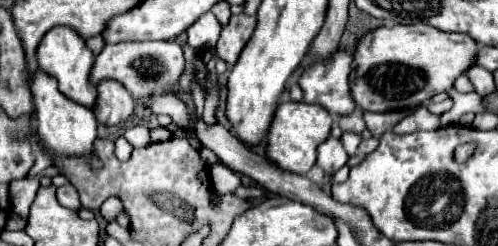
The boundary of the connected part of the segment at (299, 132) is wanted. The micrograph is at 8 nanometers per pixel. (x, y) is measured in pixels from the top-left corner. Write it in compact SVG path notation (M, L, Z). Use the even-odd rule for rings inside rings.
M284 101L278 105L274 121L270 125L270 133L268 133L268 157L284 171L290 173L298 173L298 175L306 175L312 165L316 163L316 147L330 137L330 127L332 127L334 119L332 115L318 105L306 105L306 103L296 103L296 101Z

